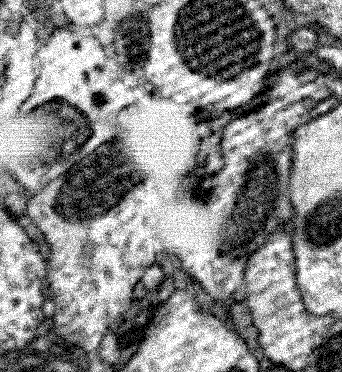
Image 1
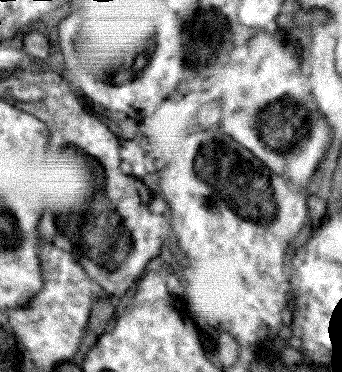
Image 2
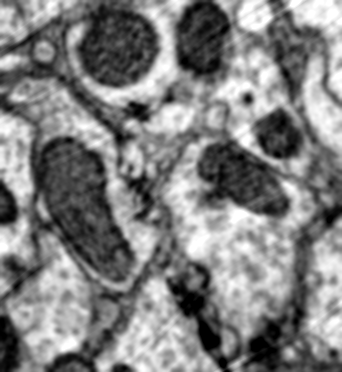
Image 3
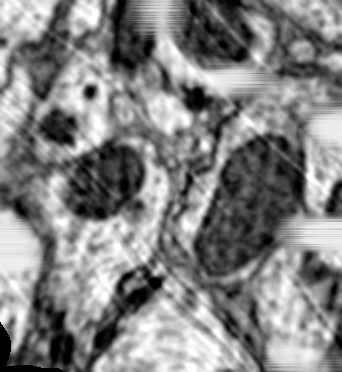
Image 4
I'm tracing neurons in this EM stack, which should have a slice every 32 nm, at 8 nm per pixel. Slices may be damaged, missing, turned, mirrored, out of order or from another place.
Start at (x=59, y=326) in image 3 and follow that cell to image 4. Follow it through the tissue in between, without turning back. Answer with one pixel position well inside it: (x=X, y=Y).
(x=296, y=331)

